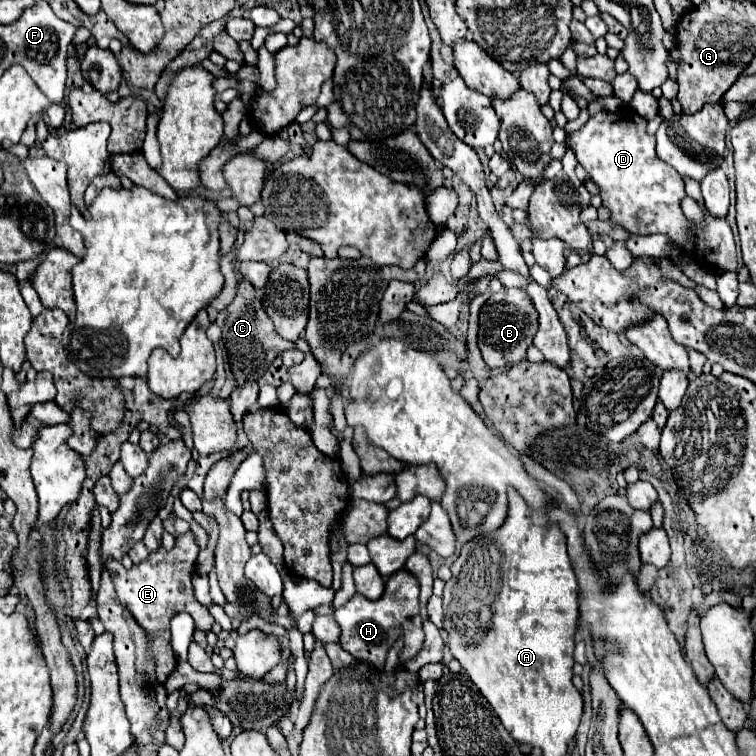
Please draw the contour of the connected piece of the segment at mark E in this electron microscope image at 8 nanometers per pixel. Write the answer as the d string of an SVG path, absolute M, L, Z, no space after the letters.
M186 532L186 534L176 536L176 544L172 550L160 548L156 552L150 552L150 556L144 562L134 564L130 570L124 568L122 562L116 562L114 558L108 558L108 562L104 562L104 566L108 566L108 572L112 574L116 596L120 598L120 602L126 604L132 618L136 618L138 626L142 626L142 630L146 632L148 646L150 646L150 652L154 656L154 664L156 664L158 682L166 682L168 674L176 668L176 656L170 646L172 616L178 612L190 612L190 616L199 622L195 623L195 628L203 632L210 630L214 624L214 618L208 614L206 606L202 606L194 598L194 590L192 590L192 582L190 582L192 574L194 574L198 550L200 548L196 544L194 534Z

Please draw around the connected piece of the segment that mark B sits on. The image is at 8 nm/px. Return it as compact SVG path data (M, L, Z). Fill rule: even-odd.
M502 288L492 294L480 310L480 328L478 328L478 346L488 368L512 366L524 360L528 346L536 334L536 310L528 294L520 288Z

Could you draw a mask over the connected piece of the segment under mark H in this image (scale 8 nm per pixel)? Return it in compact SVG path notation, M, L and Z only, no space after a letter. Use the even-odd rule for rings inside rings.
M398 570L392 574L386 582L386 590L382 598L378 600L368 600L360 594L354 594L344 606L336 608L334 618L340 626L340 640L338 644L350 652L358 660L366 660L374 664L376 668L384 666L386 654L390 646L396 642L398 634L404 634L404 648L400 652L400 662L410 660L422 646L424 642L424 632L422 632L422 618L420 618L420 608L418 608L418 580L408 572L408 570Z

